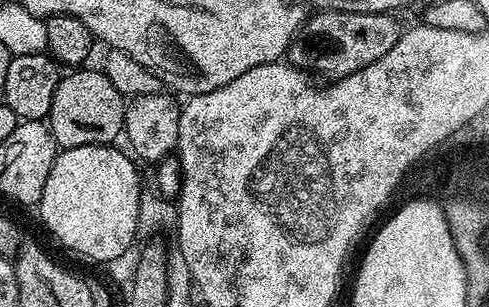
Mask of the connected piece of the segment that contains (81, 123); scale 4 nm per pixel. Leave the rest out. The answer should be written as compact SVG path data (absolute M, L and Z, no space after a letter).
M85 68L82 72L73 72L62 75L59 86L55 90L55 98L51 98L51 110L47 117L50 130L53 131L55 142L61 148L74 148L75 146L91 146L92 144L112 145L113 140L125 131L125 106L126 97L111 86L111 78L105 76L104 71Z

